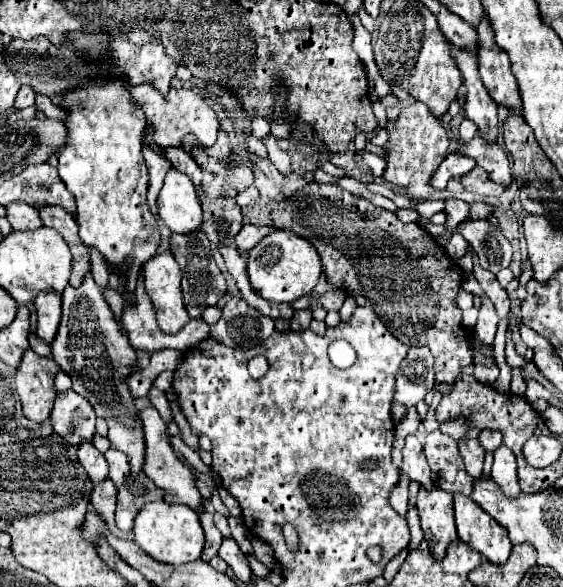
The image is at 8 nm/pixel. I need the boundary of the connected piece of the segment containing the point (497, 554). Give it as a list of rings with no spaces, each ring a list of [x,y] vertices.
[[[454,494],[454,516],[458,538],[468,542],[486,560],[494,564],[504,564],[510,556],[512,542],[508,540],[508,530],[500,528],[488,512],[484,512],[470,496]]]

